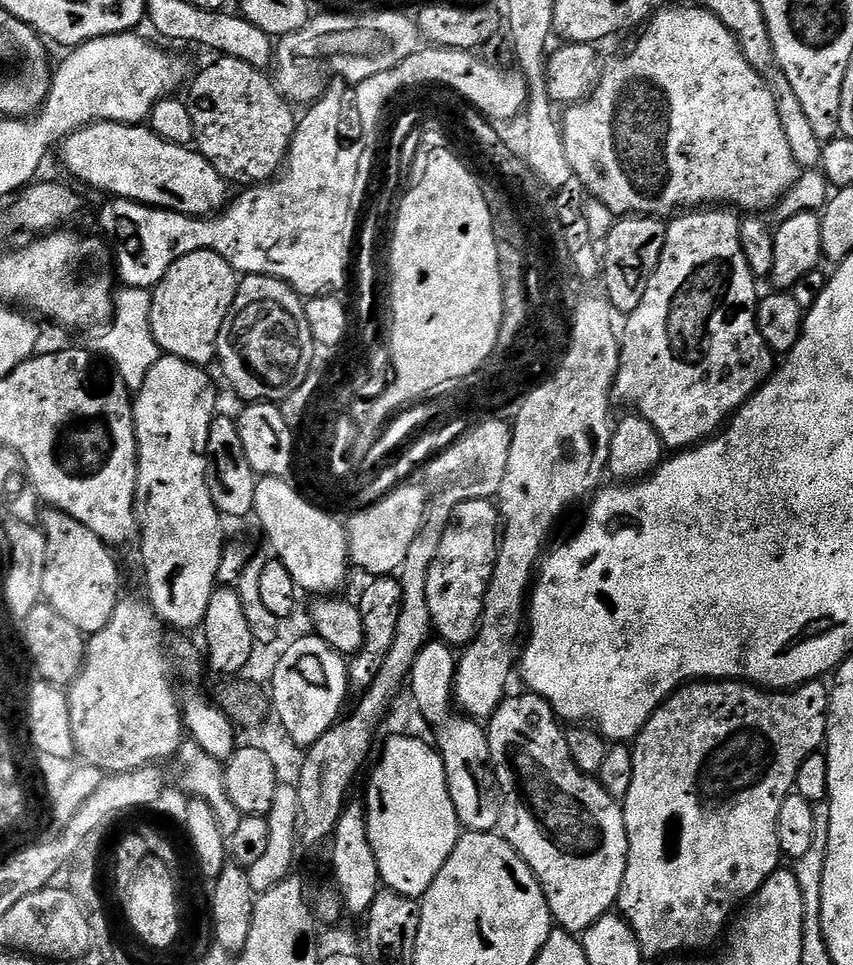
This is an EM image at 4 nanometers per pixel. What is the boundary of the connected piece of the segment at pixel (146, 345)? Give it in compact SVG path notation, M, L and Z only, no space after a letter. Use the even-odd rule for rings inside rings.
M121 287L114 296L114 315L107 327L99 333L101 334L99 351L120 373L124 385L133 394L142 390L146 374L150 374L154 362L158 362L162 355L158 342L154 342L154 334L150 330L151 305L152 293L149 289Z

